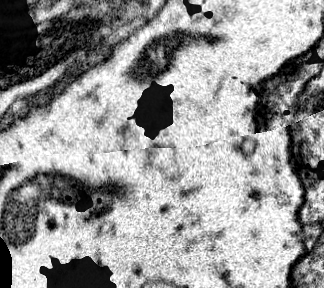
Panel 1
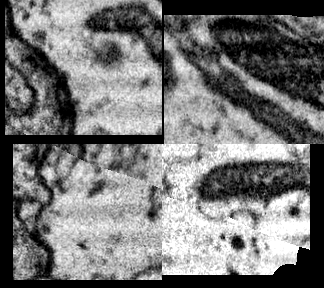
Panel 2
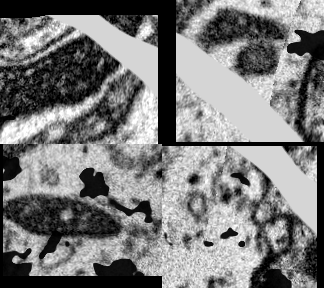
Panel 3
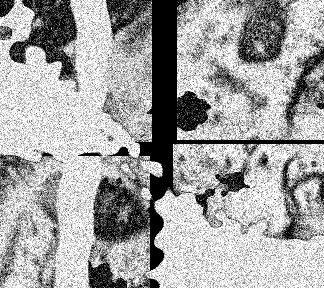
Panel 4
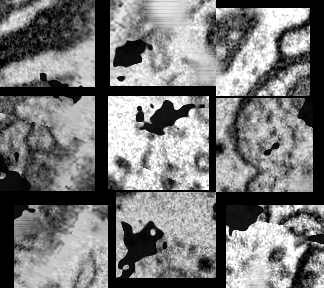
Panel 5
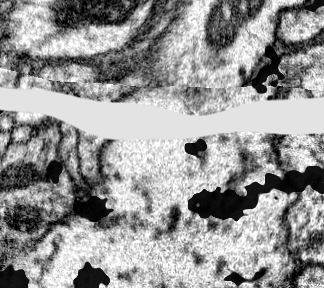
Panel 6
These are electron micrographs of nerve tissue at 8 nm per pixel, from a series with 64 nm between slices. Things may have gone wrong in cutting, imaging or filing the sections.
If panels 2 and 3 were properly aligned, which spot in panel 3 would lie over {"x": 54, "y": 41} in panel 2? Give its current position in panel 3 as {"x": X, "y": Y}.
{"x": 321, "y": 23}

